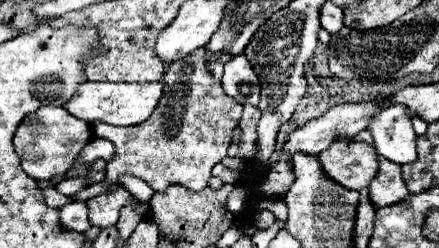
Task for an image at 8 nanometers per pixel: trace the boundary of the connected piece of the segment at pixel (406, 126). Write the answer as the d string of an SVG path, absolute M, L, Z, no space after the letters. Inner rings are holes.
M403 104L385 106L369 126L377 152L401 166L417 160L417 134L413 132L411 118L405 112L407 108Z

